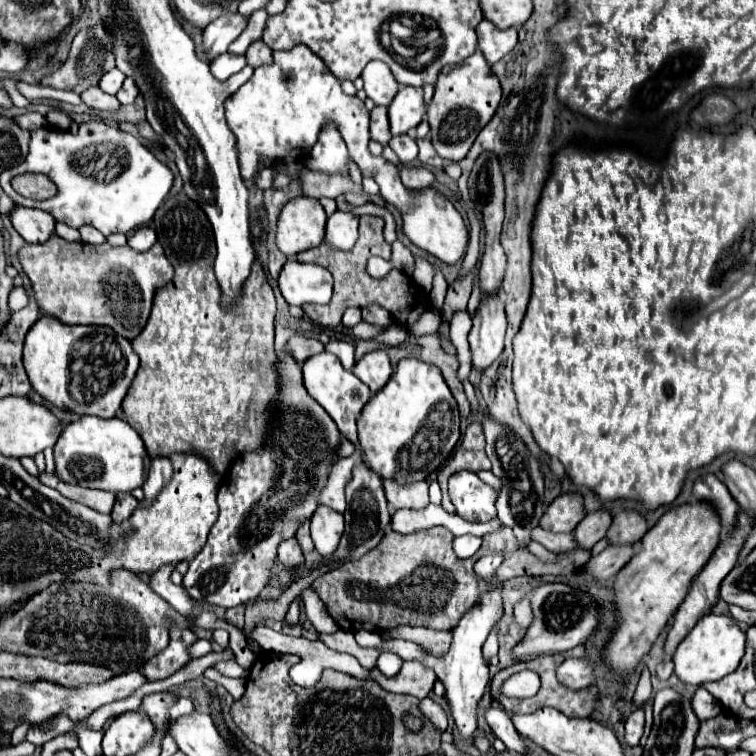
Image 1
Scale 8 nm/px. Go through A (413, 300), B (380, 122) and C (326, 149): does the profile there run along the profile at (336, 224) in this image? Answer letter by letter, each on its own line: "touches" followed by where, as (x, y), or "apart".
A: touches (354, 243)
B: apart
C: apart

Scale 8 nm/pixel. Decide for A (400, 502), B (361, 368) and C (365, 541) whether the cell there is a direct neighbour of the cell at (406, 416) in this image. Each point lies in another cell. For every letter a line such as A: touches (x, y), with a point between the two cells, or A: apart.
A: touches (402, 483)
B: touches (386, 382)
C: touches (373, 471)

